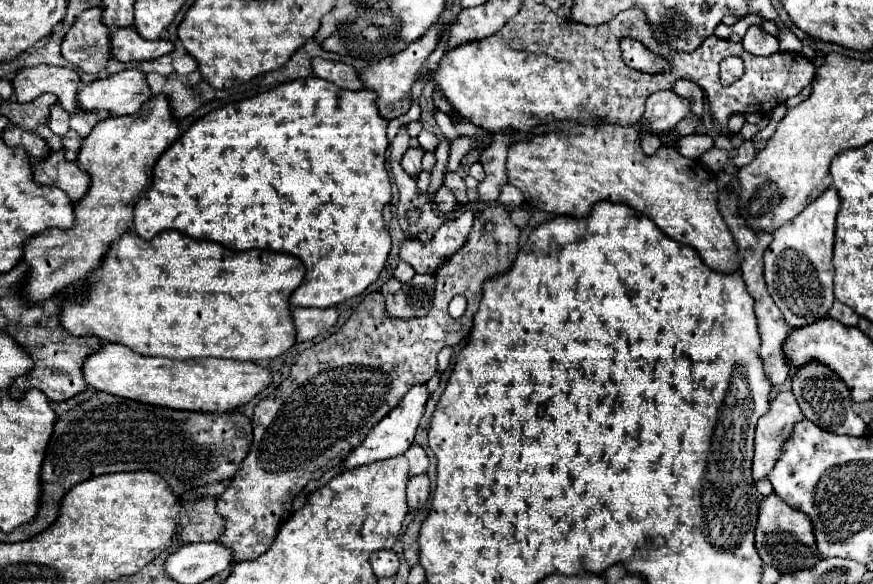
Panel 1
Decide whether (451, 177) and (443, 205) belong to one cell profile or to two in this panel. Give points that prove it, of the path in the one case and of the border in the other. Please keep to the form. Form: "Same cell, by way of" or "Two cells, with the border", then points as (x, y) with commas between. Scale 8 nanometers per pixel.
Two cells, with the border (443, 185), (447, 186), (454, 193), (454, 196), (457, 200), (457, 205)

